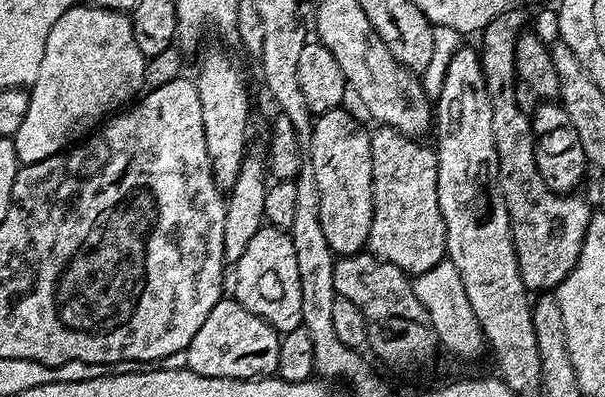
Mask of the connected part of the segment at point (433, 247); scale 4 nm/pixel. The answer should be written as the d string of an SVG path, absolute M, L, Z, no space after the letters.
M378 125L372 131L371 176L373 177L373 219L367 243L368 253L384 262L395 264L410 276L427 272L435 264L446 261L445 225L443 212L439 212L439 188L437 187L437 156L432 145L424 146L424 141L408 138L403 132L389 126Z

